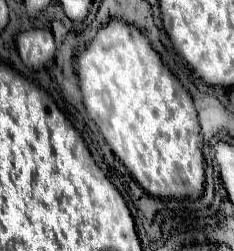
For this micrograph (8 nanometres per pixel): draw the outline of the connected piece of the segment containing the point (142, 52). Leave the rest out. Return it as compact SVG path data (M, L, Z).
M110 20L92 42L78 54L76 72L88 116L98 124L104 140L136 182L150 194L162 198L198 198L204 188L204 158L200 150L198 114L188 90L164 66L148 38L130 22Z

